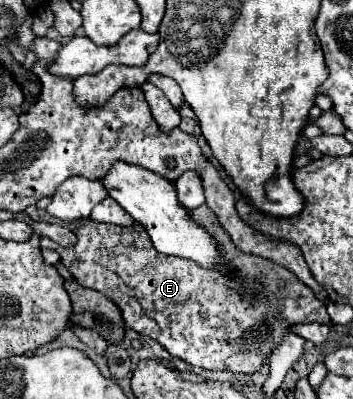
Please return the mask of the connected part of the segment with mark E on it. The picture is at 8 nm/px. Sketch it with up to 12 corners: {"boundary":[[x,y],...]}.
{"boundary":[[191,219],[231,273],[145,227],[63,223],[53,249],[129,329],[193,367],[255,373],[293,325],[331,323],[289,269]]}

